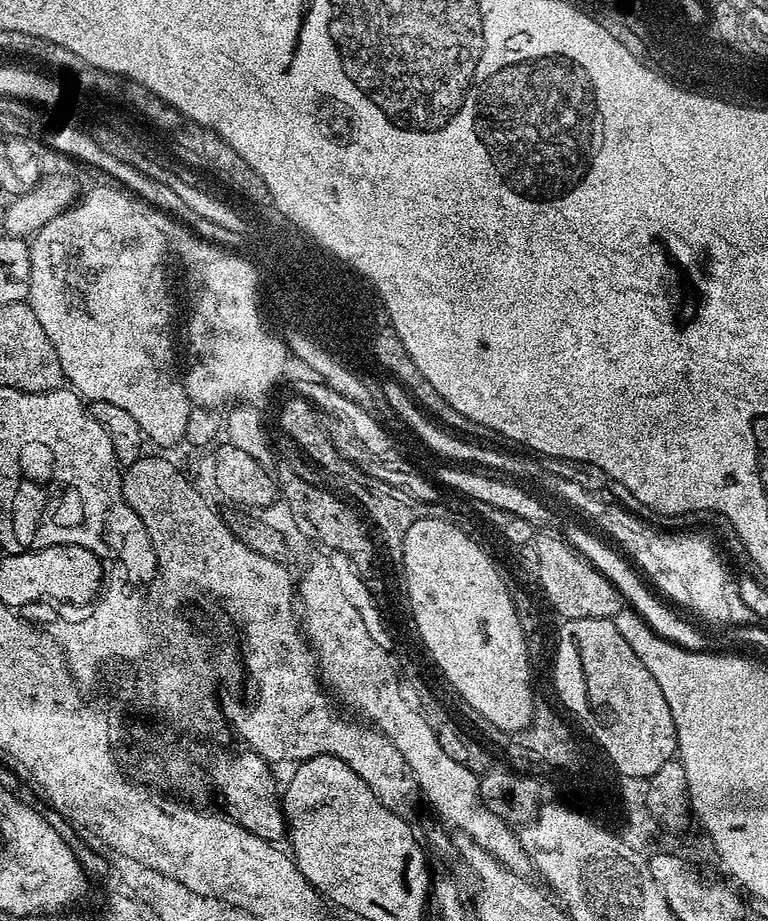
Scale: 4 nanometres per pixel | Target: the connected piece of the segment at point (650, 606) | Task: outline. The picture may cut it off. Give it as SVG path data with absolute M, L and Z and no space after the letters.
M576 524L570 525L568 532L566 531L568 543L575 546L603 576L611 581L629 607L643 617L657 636L692 651L712 651L712 640L708 632L700 632L682 617L672 612L668 608L670 606L659 595L656 597L648 590L649 585L634 568L633 570L630 568L632 567L631 563L615 547L606 543L599 535L596 536Z

